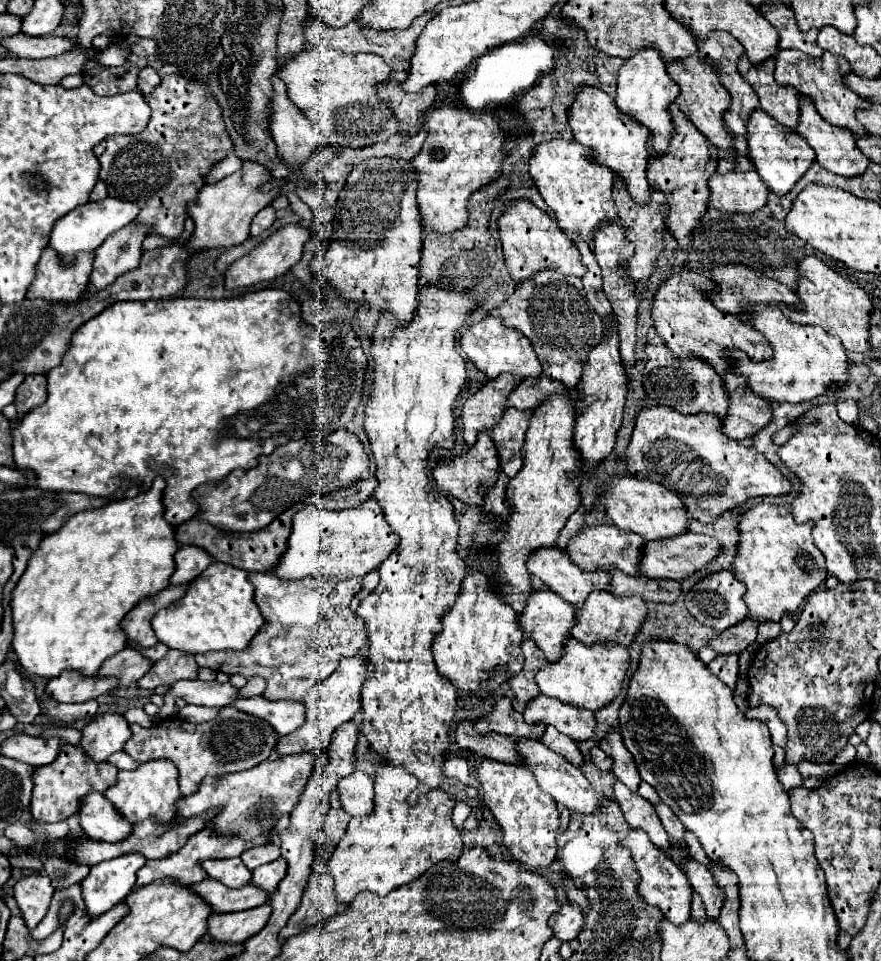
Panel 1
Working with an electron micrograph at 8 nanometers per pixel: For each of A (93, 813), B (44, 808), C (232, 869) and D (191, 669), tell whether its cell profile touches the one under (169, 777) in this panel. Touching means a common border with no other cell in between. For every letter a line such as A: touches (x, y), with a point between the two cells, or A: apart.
A: touches (115, 809)
B: touches (113, 783)
C: apart
D: apart

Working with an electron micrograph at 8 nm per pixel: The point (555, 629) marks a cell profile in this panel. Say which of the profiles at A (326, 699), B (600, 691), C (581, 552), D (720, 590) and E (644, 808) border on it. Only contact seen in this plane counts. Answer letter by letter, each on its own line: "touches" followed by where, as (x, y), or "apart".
A: apart
B: touches (561, 652)
C: apart
D: apart
E: apart

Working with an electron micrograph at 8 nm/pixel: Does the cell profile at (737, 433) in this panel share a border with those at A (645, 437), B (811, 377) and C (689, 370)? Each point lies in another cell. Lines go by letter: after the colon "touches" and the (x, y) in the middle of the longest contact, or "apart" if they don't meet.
A: touches (727, 435)
B: touches (749, 387)
C: touches (727, 397)

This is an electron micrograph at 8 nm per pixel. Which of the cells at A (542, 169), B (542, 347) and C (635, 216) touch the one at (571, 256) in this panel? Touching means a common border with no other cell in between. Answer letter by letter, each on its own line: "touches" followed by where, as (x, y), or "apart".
A: touches (562, 229)
B: touches (550, 269)
C: apart

